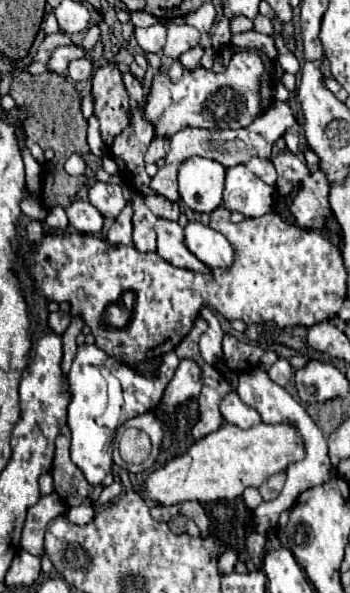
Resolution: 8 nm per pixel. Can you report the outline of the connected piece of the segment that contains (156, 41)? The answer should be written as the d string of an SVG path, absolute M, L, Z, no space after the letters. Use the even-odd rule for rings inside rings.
M157 22L149 28L137 28L135 38L145 52L161 52L167 40L167 24Z

